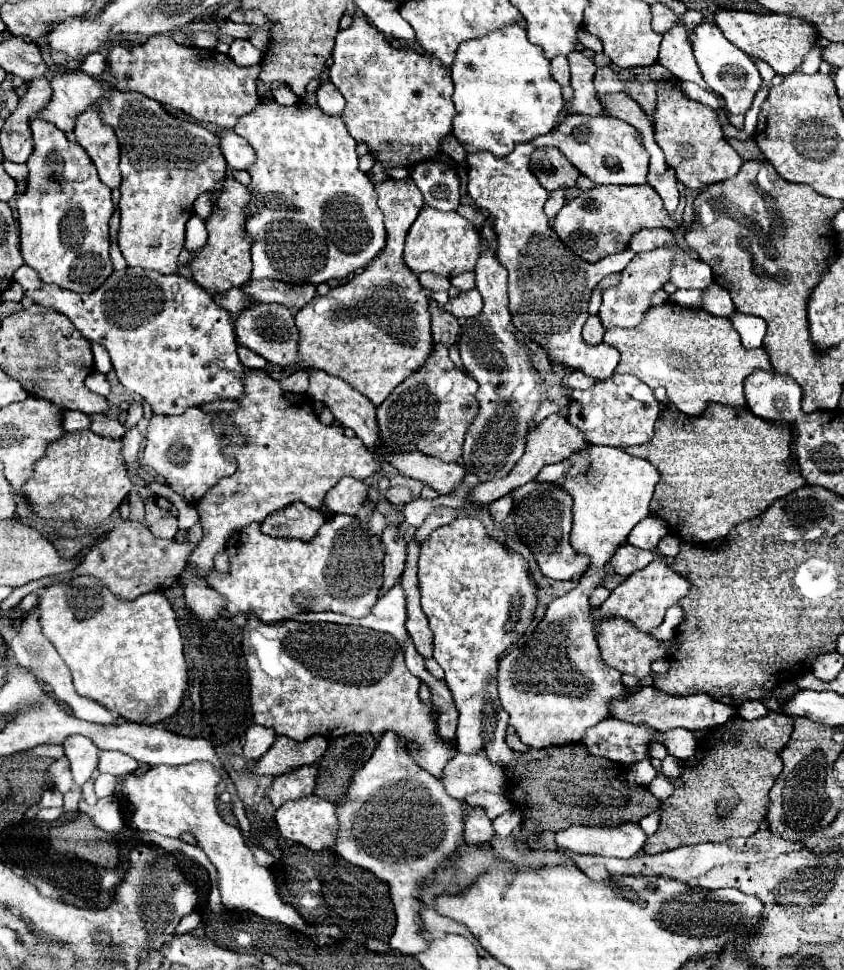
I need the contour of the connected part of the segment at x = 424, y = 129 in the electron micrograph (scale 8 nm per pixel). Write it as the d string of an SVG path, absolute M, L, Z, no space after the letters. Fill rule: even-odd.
M353 17L353 25L339 31L337 35L331 65L331 83L345 97L345 111L341 119L347 125L347 131L355 141L365 143L369 147L369 155L375 159L373 169L367 173L373 183L383 183L389 179L387 167L413 167L415 163L431 161L443 155L441 143L453 129L455 107L451 101L451 75L437 57L419 53L415 49L393 47L377 27L369 25L361 17Z

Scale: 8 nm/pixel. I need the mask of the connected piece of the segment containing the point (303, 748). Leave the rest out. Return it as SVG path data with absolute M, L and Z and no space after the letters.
M313 735L303 743L297 743L289 737L277 737L273 747L259 759L253 773L259 775L283 775L295 767L317 763L327 749L327 739Z

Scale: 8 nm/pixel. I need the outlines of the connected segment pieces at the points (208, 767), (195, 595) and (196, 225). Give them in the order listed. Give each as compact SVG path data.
M197 761L187 765L168 766L158 765L151 767L144 774L129 773L117 777L115 795L127 797L133 805L131 827L141 831L157 831L167 837L179 837L183 831L191 831L199 843L199 847L207 853L211 863L219 875L219 891L221 901L227 909L251 911L259 917L285 923L297 931L305 929L307 923L297 915L291 905L285 905L275 887L275 879L269 869L257 865L251 849L243 843L241 831L229 823L225 823L219 811L231 811L231 803L219 803L217 809L217 791L215 787L223 779L223 765L217 769L213 763Z
M203 579L185 583L185 603L201 621L225 615L223 597L217 595L217 591L211 589Z
M193 215L187 221L187 237L185 237L185 249L189 253L197 253L199 249L203 249L207 243L207 229L205 229L205 221L201 221L197 215Z

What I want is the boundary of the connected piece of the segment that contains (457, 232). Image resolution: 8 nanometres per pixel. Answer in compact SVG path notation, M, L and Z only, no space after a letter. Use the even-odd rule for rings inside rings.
M423 207L415 223L411 225L405 241L405 265L413 273L423 273L423 271L433 271L437 275L443 275L447 279L473 271L475 261L479 257L479 231L471 221L461 217L455 211L437 211L433 207Z

